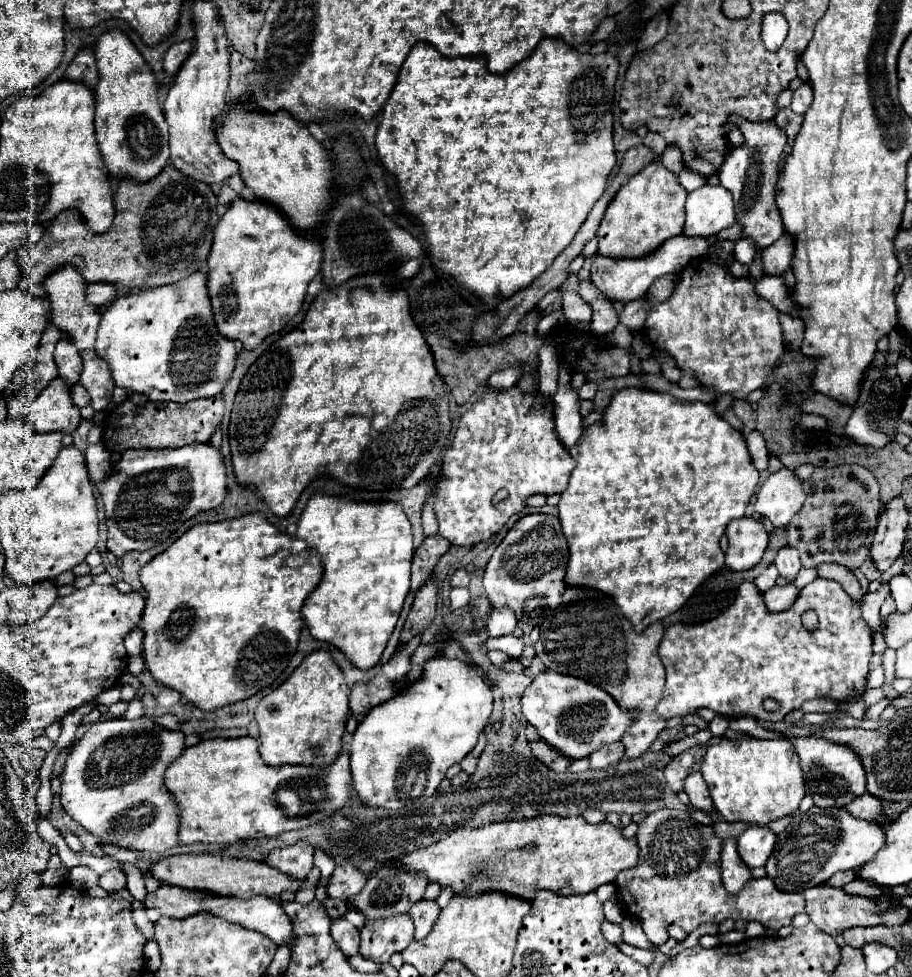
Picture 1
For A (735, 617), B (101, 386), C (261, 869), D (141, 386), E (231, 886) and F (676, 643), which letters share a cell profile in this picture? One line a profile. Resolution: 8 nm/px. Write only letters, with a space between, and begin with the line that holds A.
A F
B
C E
D

